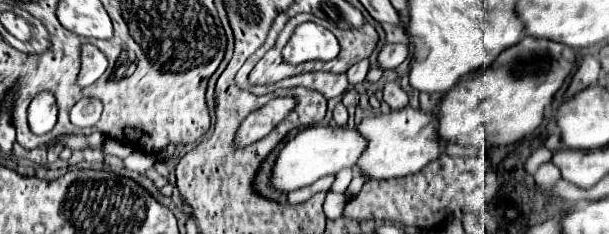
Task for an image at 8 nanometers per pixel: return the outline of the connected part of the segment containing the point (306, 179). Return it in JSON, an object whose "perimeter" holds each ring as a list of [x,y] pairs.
{"perimeter":[[[310,126],[300,130],[294,138],[290,138],[274,166],[272,184],[278,190],[292,192],[300,186],[308,186],[322,176],[338,174],[342,168],[356,166],[362,152],[368,148],[368,140],[356,128],[336,128],[336,126]]]}

